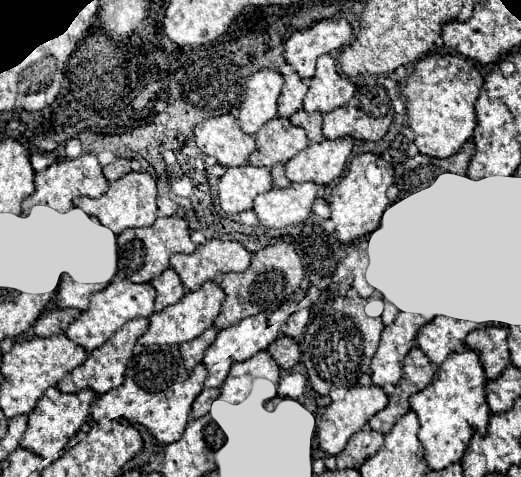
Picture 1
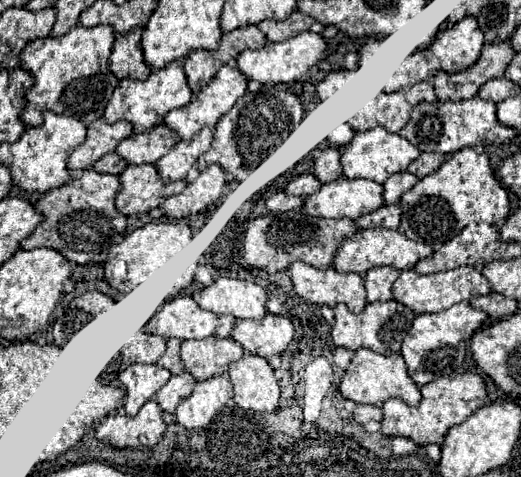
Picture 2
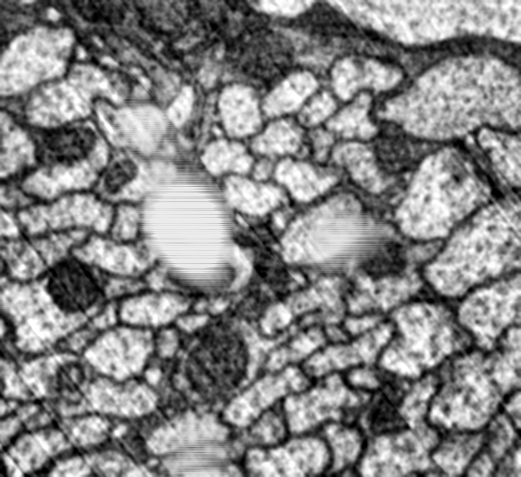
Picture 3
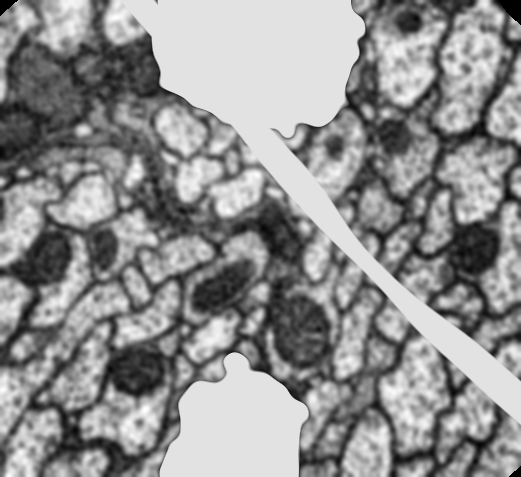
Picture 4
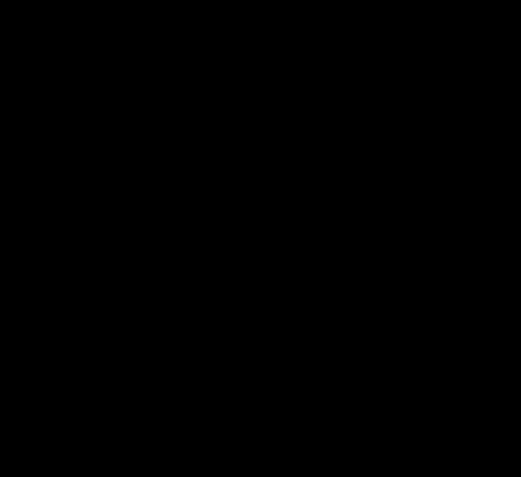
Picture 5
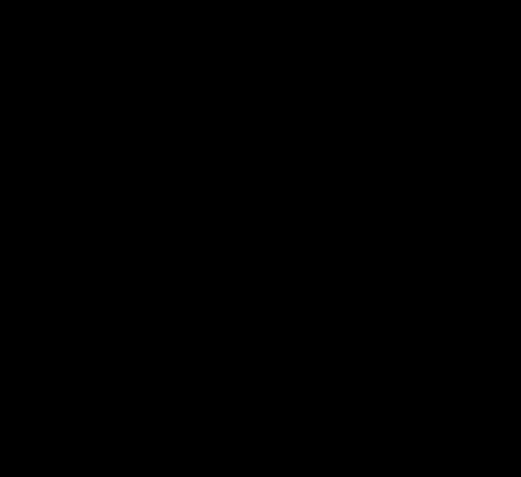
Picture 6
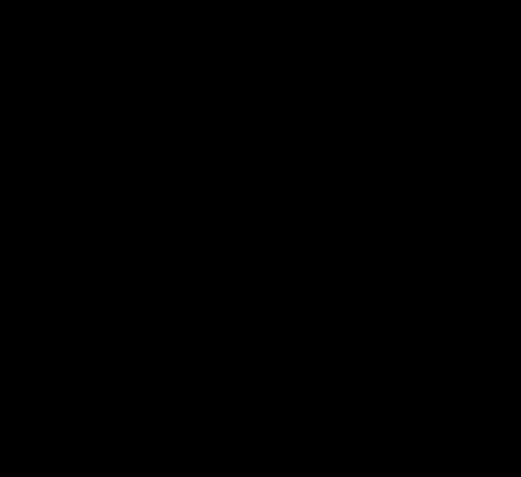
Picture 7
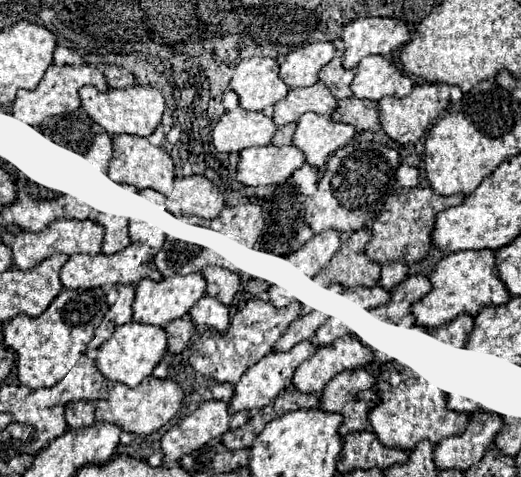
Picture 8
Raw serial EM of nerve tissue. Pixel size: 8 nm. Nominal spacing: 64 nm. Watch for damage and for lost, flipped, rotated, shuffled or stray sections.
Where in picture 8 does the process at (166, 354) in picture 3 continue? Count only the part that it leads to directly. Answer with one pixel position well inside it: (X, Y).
(180, 332)

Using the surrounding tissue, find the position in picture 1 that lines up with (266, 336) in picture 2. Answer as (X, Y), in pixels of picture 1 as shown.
(236, 189)

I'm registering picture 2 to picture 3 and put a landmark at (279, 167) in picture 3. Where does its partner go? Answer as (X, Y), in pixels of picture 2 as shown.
(212, 328)

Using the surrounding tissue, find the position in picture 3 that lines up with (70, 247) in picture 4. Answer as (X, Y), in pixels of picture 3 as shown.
(89, 150)

